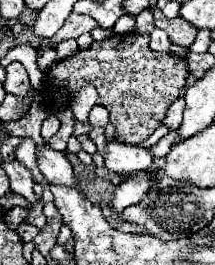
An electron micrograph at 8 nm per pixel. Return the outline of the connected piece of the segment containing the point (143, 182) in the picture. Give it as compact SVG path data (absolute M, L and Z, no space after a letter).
M139 173L139 175L123 181L121 185L117 185L115 197L113 197L115 213L121 213L129 205L137 205L145 197L145 193L151 189L153 179L155 177L151 173Z

